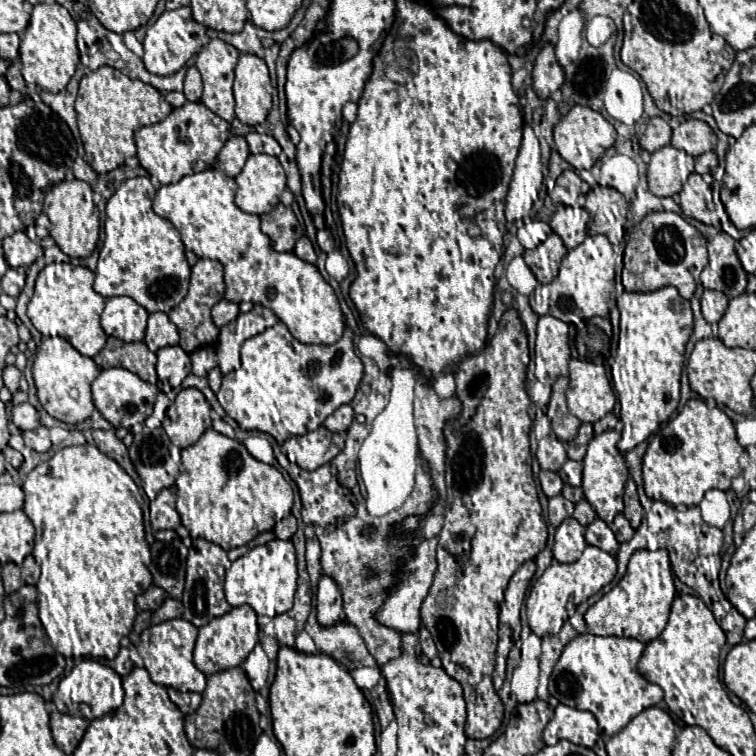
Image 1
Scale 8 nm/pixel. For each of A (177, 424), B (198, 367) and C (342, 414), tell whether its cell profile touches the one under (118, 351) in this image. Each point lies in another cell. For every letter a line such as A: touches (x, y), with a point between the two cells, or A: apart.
A: apart
B: apart
C: apart

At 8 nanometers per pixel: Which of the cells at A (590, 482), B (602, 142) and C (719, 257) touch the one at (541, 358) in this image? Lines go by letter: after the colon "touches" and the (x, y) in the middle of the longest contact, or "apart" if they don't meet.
A: apart
B: apart
C: apart

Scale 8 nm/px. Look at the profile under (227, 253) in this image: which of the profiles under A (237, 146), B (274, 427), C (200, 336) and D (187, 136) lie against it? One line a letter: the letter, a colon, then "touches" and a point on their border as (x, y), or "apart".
A: touches (224, 172)
B: touches (310, 343)
C: touches (223, 271)
D: touches (188, 175)

